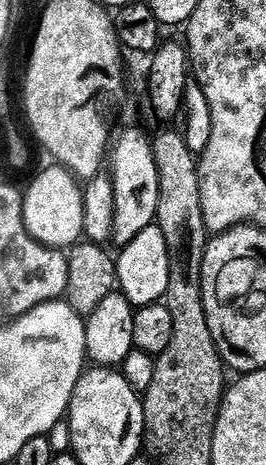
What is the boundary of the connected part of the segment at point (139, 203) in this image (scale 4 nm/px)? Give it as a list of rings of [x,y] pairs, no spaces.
[[[148,136],[143,140],[124,140],[124,144],[115,141],[120,152],[111,149],[110,173],[114,194],[111,199],[116,203],[116,213],[112,216],[112,240],[120,246],[132,246],[136,239],[156,224],[156,211],[160,195],[158,170],[152,153],[152,142]]]

